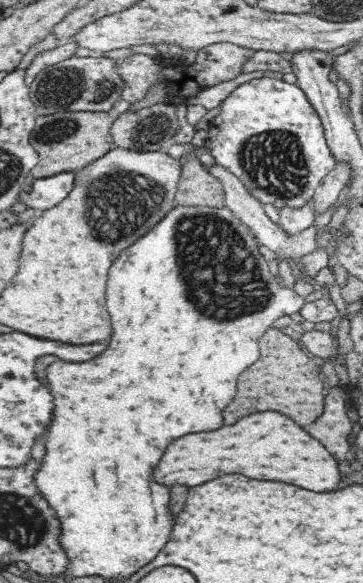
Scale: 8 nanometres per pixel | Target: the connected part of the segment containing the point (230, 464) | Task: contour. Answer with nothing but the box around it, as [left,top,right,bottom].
[153,411,341,493]

